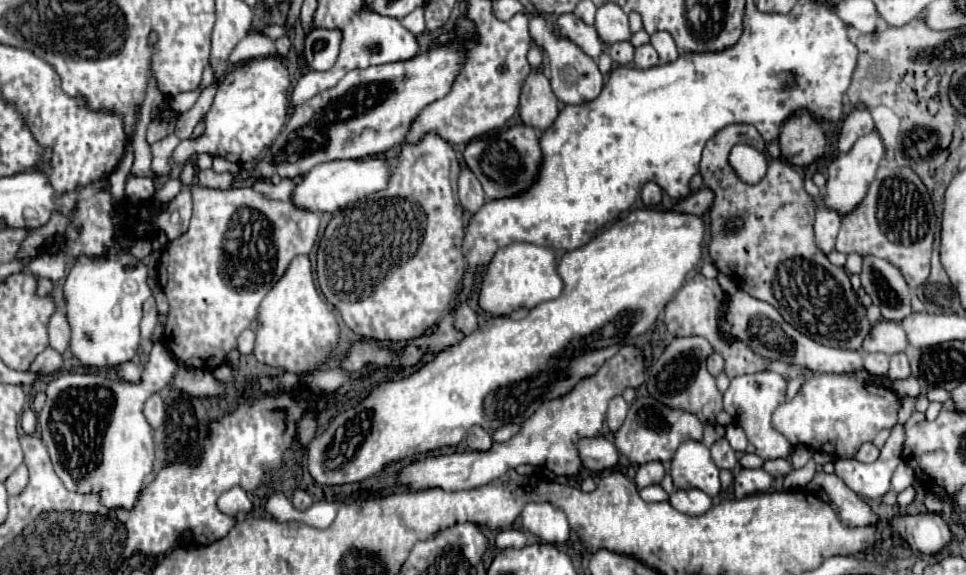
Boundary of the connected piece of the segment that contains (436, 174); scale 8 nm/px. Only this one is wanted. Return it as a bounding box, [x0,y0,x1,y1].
[316,134,466,342]

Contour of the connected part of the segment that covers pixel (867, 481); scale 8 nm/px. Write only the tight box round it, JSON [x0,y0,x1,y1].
[836,424,902,498]

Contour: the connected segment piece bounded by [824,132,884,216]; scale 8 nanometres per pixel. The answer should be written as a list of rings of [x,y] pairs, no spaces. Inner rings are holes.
[[[872,132],[864,138],[860,138],[854,148],[846,154],[840,154],[830,166],[828,166],[828,182],[826,182],[826,196],[824,196],[824,206],[830,210],[836,210],[840,216],[846,212],[852,212],[860,202],[862,196],[866,196],[866,190],[870,182],[874,180],[876,168],[880,160],[884,158],[884,144],[878,136],[878,132]]]

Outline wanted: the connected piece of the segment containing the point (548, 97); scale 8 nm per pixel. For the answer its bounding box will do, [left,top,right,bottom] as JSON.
[520,72,558,130]

